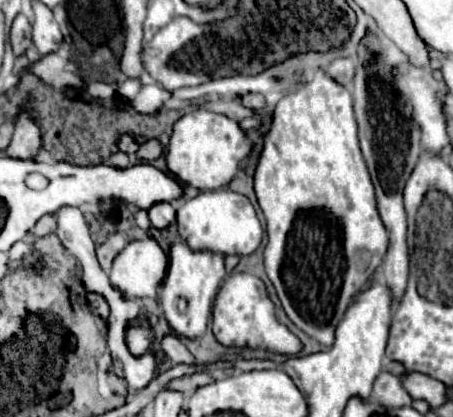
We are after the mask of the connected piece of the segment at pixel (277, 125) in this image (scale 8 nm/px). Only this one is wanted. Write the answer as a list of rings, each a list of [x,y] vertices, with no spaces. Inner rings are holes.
[[[316,71],[314,79],[310,83],[300,85],[296,91],[288,93],[284,99],[280,99],[276,103],[272,129],[264,139],[264,151],[262,151],[262,157],[260,157],[256,175],[254,175],[254,189],[256,189],[260,209],[266,217],[268,243],[266,243],[266,249],[264,249],[264,265],[266,265],[266,273],[268,273],[270,281],[276,287],[276,293],[282,301],[282,307],[284,307],[286,315],[294,321],[294,325],[298,325],[306,335],[310,335],[312,339],[316,339],[318,343],[322,343],[326,347],[332,347],[336,325],[340,323],[342,315],[346,313],[346,307],[350,307],[350,299],[354,299],[354,295],[358,295],[358,291],[362,291],[362,287],[366,287],[368,277],[374,279],[376,269],[380,267],[380,263],[386,255],[386,247],[388,247],[386,227],[384,227],[384,223],[378,215],[378,205],[376,205],[376,199],[374,199],[374,185],[370,183],[370,173],[366,171],[366,161],[362,159],[362,151],[358,147],[358,125],[356,125],[356,119],[354,119],[352,97],[350,97],[346,87],[332,81],[324,71]]]

